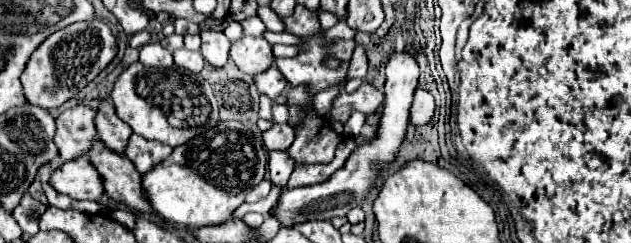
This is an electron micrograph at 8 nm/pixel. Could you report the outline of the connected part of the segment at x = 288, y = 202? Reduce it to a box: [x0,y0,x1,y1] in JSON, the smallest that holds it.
[269,49,419,227]

